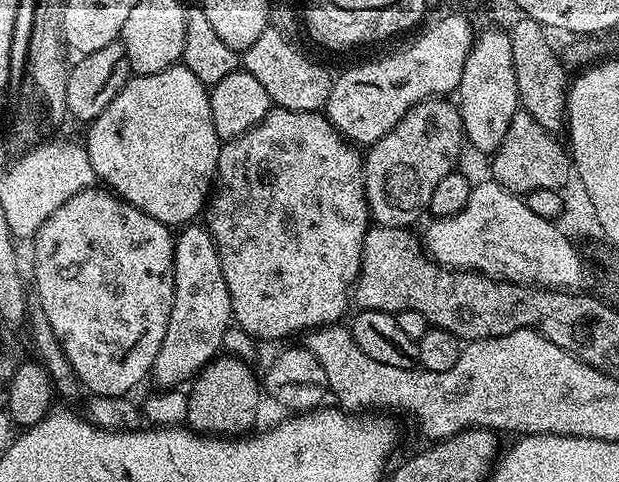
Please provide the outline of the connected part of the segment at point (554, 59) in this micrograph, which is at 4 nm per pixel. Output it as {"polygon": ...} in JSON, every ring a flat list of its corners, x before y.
{"polygon":[[521,16,514,24,513,30,508,31,511,40,511,60,515,60,515,84,519,88,520,109,524,113,535,116,543,128,554,132,566,129,567,96,569,95,570,75,565,75,565,66,559,55,553,51,549,43,546,27,540,26,536,18]]}

